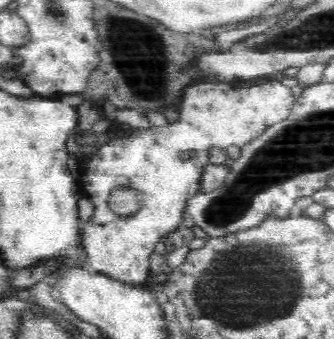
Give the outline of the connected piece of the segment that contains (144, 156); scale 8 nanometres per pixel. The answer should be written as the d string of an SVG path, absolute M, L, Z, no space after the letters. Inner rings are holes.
M278 76L261 85L247 87L241 82L232 83L202 83L188 87L180 105L182 121L174 122L164 127L152 127L152 131L140 131L138 137L126 137L108 142L89 159L81 163L79 174L80 186L83 193L93 201L95 212L90 221L83 224L82 234L85 244L85 270L90 274L106 276L126 287L140 288L148 281L150 274L150 257L154 255L154 247L158 241L163 240L169 233L174 233L180 225L192 199L201 192L202 176L205 167L209 164L208 149L218 147L225 149L230 145L240 148L250 139L262 133L269 125L280 123L290 115L290 107L294 103L291 89L279 83ZM114 190L134 190L138 211L128 215L120 215L109 208L107 203Z

